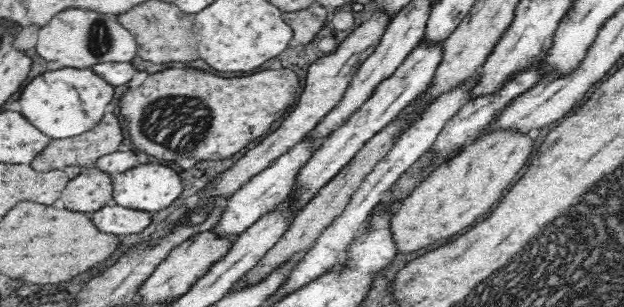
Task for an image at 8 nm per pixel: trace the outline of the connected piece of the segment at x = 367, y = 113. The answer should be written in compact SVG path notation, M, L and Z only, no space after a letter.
M422 39L415 48L399 63L395 72L389 78L384 78L363 101L361 106L329 136L323 146L309 158L309 162L301 168L293 190L299 197L297 205L303 208L304 204L313 198L313 195L329 182L352 158L361 150L367 140L376 135L381 128L386 127L393 119L397 118L401 109L404 109L411 100L430 86L439 62L443 62L443 42L427 41Z

